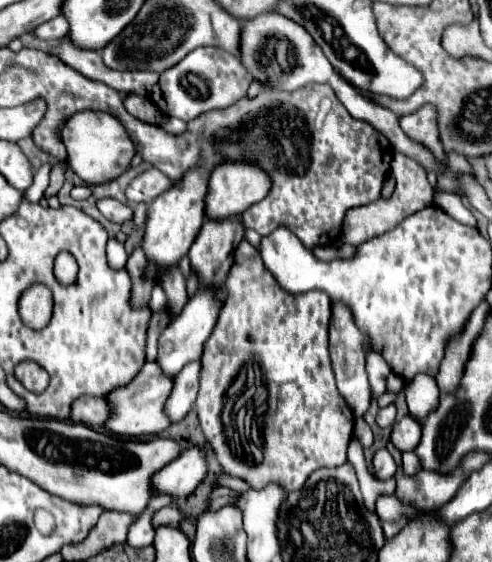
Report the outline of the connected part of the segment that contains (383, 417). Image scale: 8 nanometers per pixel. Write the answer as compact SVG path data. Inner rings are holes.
M390 404L390 406L386 406L386 408L382 408L382 410L378 412L376 422L378 422L380 428L386 428L386 426L392 426L392 424L394 424L394 418L396 418L396 406Z

